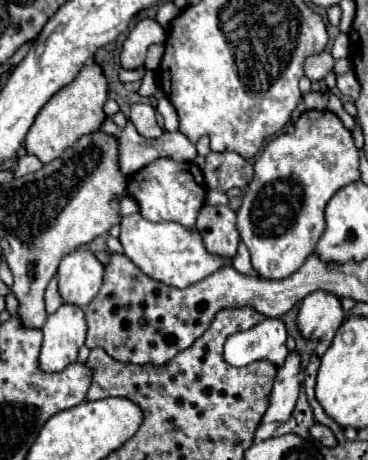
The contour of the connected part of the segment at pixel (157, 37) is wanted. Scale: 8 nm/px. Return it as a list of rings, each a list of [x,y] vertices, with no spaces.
[[[145,18],[141,20],[131,32],[129,38],[123,44],[123,52],[121,52],[121,66],[125,70],[137,70],[145,64],[145,54],[147,48],[151,44],[157,42],[165,42],[167,34],[165,30],[153,20],[153,18]]]

